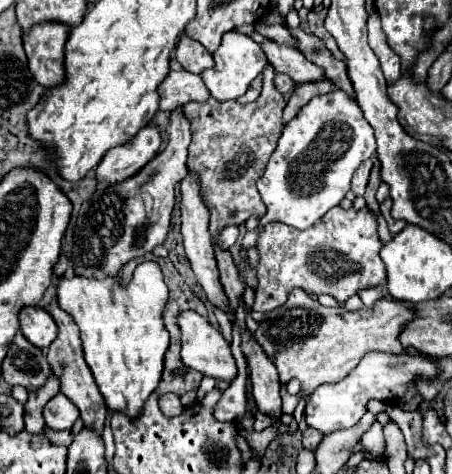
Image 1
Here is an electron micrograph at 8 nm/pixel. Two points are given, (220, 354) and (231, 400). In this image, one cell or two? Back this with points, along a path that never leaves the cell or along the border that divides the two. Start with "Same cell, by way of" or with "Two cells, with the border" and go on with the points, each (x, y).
Two cells, with the border (228, 384), (232, 382), (232, 380), (234, 380), (234, 378), (236, 378), (237, 375), (237, 366), (234, 356), (231, 352), (230, 344)

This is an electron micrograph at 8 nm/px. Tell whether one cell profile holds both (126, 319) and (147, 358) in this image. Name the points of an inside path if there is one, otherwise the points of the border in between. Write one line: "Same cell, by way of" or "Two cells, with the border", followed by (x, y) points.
Same cell, by way of (131, 342), (145, 351)

